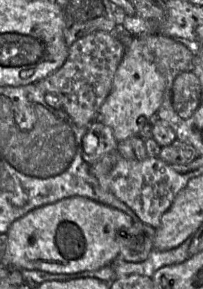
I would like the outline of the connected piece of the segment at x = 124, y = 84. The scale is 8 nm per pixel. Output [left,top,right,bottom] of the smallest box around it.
[99,25,165,142]

